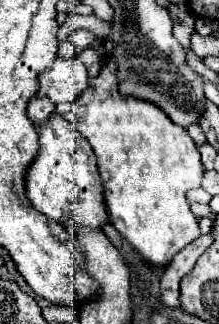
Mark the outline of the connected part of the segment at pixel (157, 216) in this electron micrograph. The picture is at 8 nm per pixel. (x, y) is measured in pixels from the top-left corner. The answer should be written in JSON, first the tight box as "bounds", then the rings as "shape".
{"bounds":[73,60,203,268],"shape":[[[113,60],[101,66],[97,78],[89,80],[87,90],[73,102],[73,112],[79,118],[77,132],[89,140],[97,156],[111,224],[147,262],[165,268],[181,248],[201,234],[185,200],[185,192],[199,188],[203,178],[195,142],[155,104],[123,96]]]}

